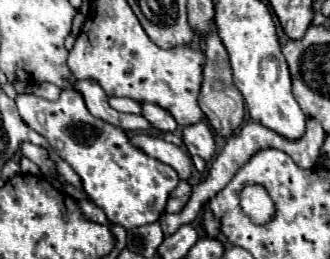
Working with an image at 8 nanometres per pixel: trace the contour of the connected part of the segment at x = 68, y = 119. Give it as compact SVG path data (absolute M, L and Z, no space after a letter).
M70 78L68 82L70 88L64 88L56 102L36 98L34 94L16 96L18 114L78 172L84 182L84 192L106 212L110 222L116 222L126 230L156 222L164 212L170 192L180 182L174 168L136 148L120 126L94 118L88 112L82 94L76 90L76 78Z

